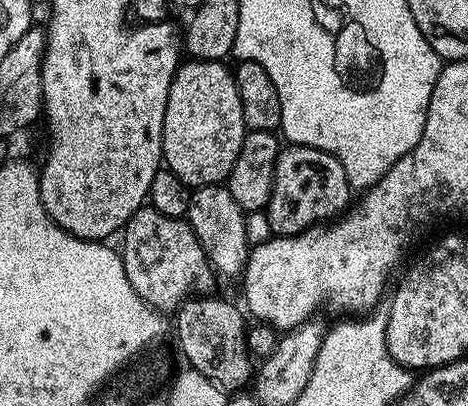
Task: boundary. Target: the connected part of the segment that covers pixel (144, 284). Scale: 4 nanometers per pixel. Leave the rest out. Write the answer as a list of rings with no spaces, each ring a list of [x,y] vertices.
[[[150,204],[139,206],[121,227],[120,253],[128,284],[147,304],[159,312],[177,311],[183,302],[199,292],[206,292],[216,279],[210,261],[206,259],[200,240],[189,221],[169,218]]]

